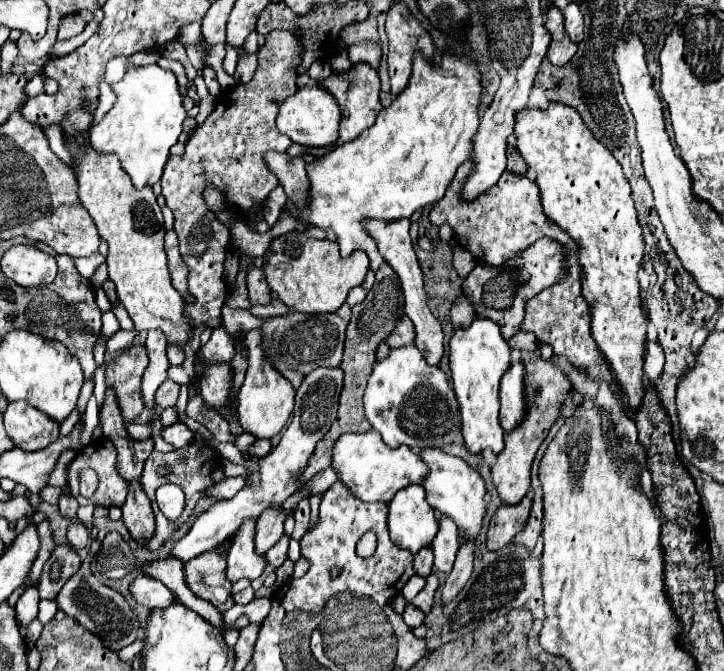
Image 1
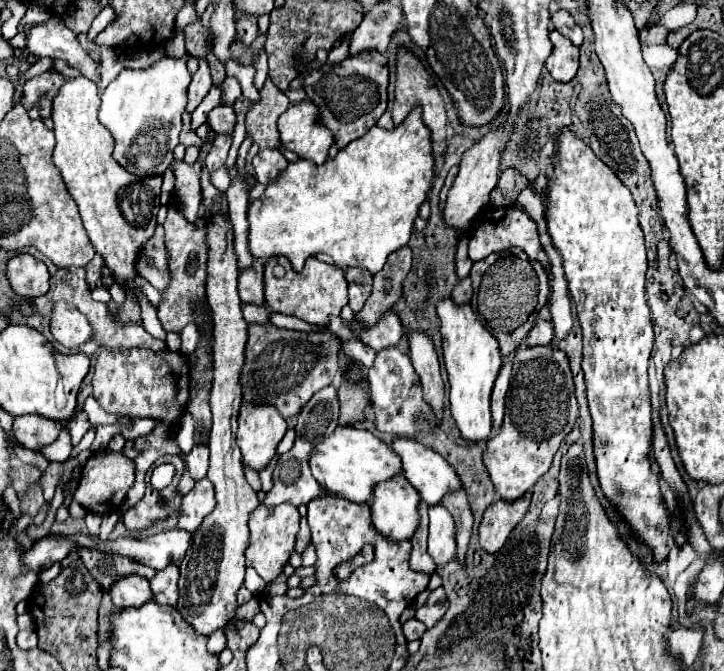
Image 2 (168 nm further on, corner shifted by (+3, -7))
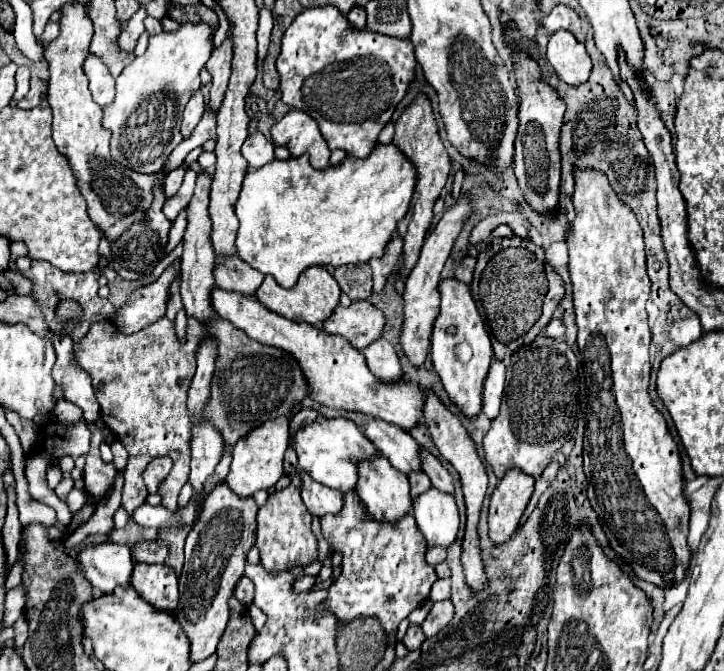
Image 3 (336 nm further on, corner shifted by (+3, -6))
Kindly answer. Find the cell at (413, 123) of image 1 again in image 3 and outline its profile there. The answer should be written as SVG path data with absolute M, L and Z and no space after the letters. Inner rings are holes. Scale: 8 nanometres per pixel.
M376 143L366 159L346 155L346 159L336 167L314 169L308 155L292 157L288 161L270 161L260 169L250 169L244 177L240 197L236 201L236 217L240 221L236 237L236 255L240 255L250 267L264 275L272 275L282 287L296 285L304 267L310 265L348 265L348 263L368 263L384 255L388 241L398 229L398 221L408 213L408 203L412 199L418 181L418 171L414 163L396 149L394 143Z

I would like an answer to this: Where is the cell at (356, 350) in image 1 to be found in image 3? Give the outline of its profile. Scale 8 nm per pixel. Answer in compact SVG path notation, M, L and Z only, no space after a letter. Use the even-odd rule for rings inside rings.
M396 233L396 235L392 235L392 241L388 243L388 249L386 249L384 257L370 261L372 281L374 281L372 291L374 291L374 293L380 293L380 291L384 289L386 279L388 279L388 275L394 271L394 267L398 265L400 257L402 257L402 237Z

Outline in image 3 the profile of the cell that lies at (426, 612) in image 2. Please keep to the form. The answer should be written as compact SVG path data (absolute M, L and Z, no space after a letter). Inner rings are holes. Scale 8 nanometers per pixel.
M450 599L446 601L436 601L426 617L426 621L422 623L422 631L426 633L426 637L436 635L440 629L444 629L444 625L448 625L448 621L452 619L454 613L454 605Z

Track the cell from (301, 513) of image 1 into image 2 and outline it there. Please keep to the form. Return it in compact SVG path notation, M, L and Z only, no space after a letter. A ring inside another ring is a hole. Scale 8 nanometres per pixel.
M302 518L300 522L300 532L298 532L298 542L296 542L295 550L298 554L304 554L304 550L308 548L310 544L310 528L308 528L308 522L306 518Z

